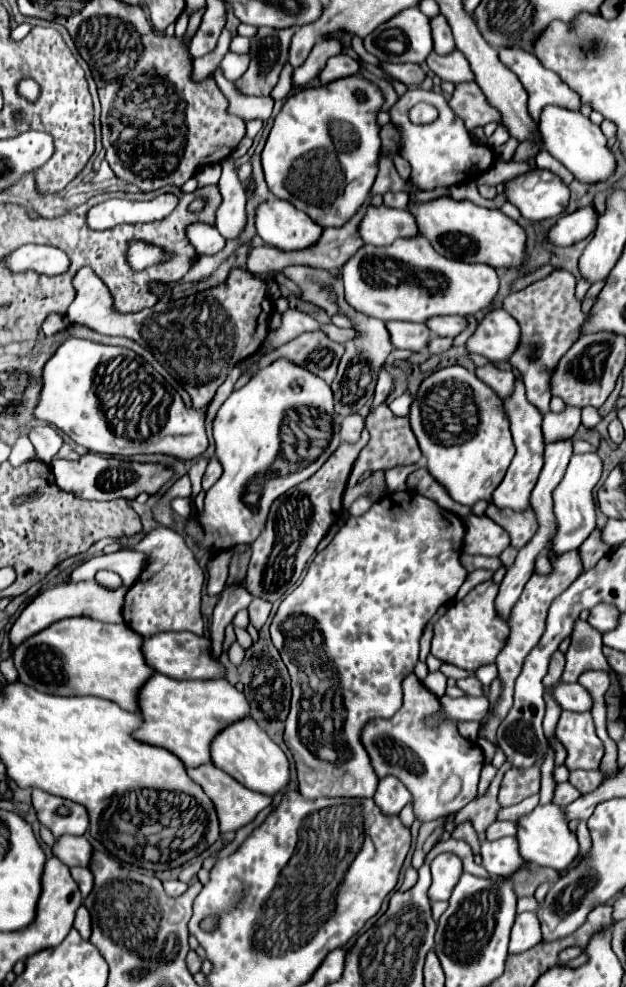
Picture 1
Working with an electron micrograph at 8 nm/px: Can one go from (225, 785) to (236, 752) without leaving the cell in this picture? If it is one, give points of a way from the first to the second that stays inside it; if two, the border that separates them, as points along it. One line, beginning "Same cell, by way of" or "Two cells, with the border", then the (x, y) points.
Two cells, with the border (211, 763), (223, 770), (224, 773), (232, 776), (237, 782), (240, 782), (240, 785), (271, 797)

